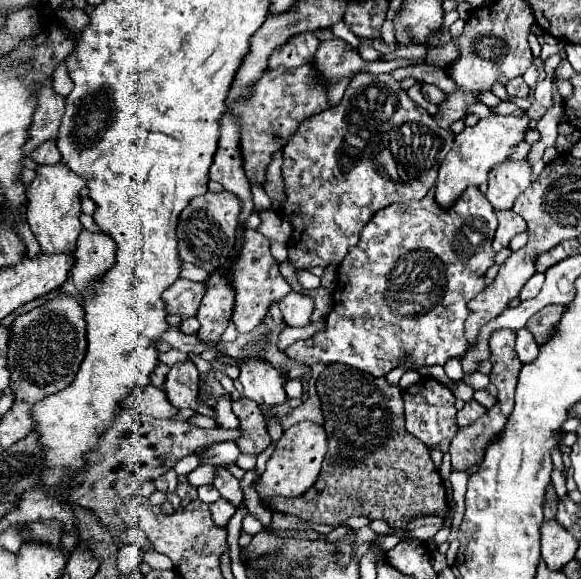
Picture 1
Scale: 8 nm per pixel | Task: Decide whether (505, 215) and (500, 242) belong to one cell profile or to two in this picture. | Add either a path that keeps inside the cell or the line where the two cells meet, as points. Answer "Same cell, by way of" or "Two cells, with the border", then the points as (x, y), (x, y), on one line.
Same cell, by way of (509, 229)

